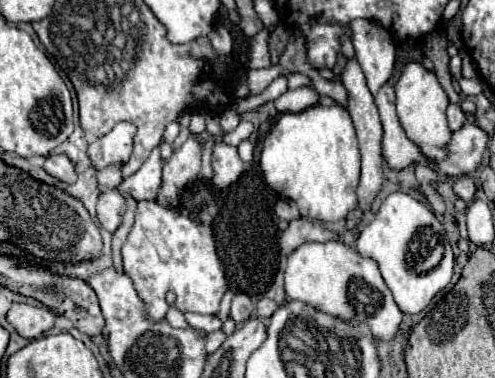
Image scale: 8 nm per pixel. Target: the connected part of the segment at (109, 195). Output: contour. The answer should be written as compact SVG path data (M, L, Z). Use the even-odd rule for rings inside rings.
M106 188L98 198L98 222L104 230L114 232L122 224L122 216L126 210L126 200L116 188Z

